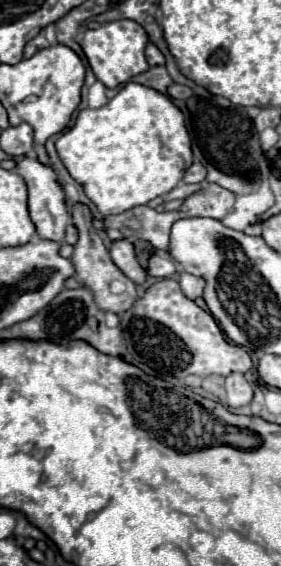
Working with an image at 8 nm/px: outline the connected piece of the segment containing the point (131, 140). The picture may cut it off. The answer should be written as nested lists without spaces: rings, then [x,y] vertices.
[[[127,82],[105,106],[81,110],[75,122],[59,134],[55,148],[71,178],[83,186],[85,196],[103,216],[167,194],[193,162],[181,110],[167,94],[135,82]]]

